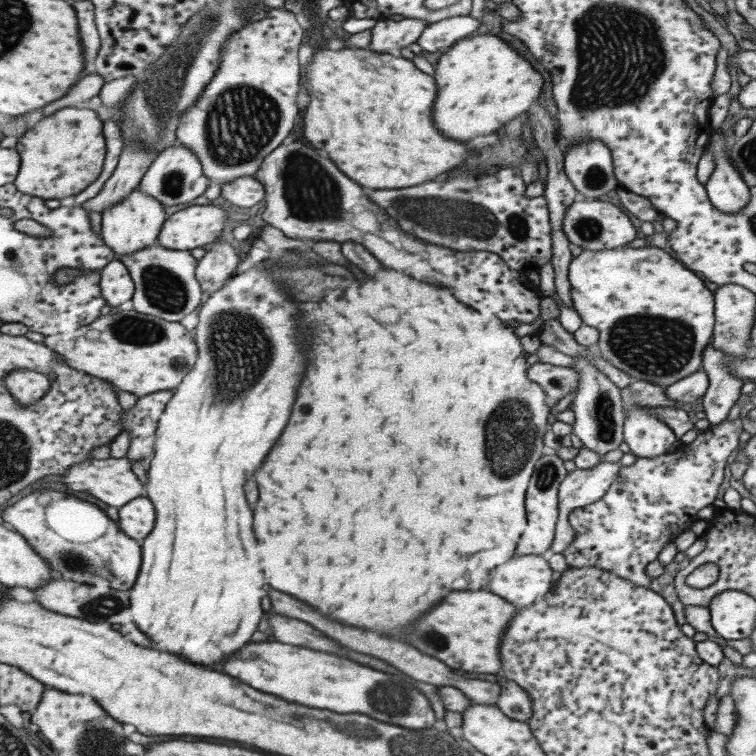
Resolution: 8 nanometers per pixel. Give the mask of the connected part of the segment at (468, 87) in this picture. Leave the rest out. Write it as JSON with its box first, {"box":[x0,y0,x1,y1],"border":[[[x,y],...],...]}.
{"box":[433,34,543,140],"border":[[[471,34],[454,42],[435,64],[437,96],[433,124],[443,136],[471,140],[487,136],[515,116],[521,116],[537,100],[543,78],[515,49],[496,35]]]}

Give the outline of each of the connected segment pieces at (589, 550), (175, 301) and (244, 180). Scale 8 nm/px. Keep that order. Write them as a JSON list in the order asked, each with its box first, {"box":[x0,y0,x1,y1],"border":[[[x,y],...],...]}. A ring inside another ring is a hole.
[{"box":[561,417,743,588],"border":[[[727,417],[721,424],[697,432],[691,443],[679,444],[672,453],[653,458],[636,457],[634,464],[620,465],[618,475],[625,482],[614,480],[599,500],[577,508],[569,514],[568,523],[573,529],[574,539],[561,552],[565,564],[573,568],[593,566],[611,571],[630,583],[648,588],[650,578],[645,574],[645,569],[654,564],[657,554],[666,544],[689,528],[696,519],[697,510],[709,506],[717,498],[727,456],[739,446],[737,437],[742,431],[741,424],[743,418],[728,420]]]},{"box":[118,245,204,322],"border":[[[153,245],[132,252],[131,255],[121,255],[118,260],[125,266],[134,284],[134,291],[127,306],[135,312],[156,316],[167,322],[178,322],[204,298],[194,276],[196,260],[188,250],[169,250]]]},{"box":[219,177,263,209],"border":[[[239,177],[220,185],[219,200],[227,200],[241,209],[247,209],[263,201],[263,185],[253,177]]]}]

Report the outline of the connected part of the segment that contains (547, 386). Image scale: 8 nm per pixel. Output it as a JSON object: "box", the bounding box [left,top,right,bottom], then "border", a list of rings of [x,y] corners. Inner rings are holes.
{"box":[526,362,578,400],"border":[[[538,362],[529,365],[526,375],[543,389],[548,400],[561,400],[569,392],[575,393],[578,387],[578,372],[571,367]]]}

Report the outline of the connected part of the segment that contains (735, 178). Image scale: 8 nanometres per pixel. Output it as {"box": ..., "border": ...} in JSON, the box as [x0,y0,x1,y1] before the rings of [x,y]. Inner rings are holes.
{"box":[704,130,749,213],"border":[[[713,130],[709,150],[715,157],[715,168],[704,184],[707,198],[721,213],[737,213],[749,202],[748,186],[741,180],[728,157],[728,148],[723,151],[725,138]]]}

